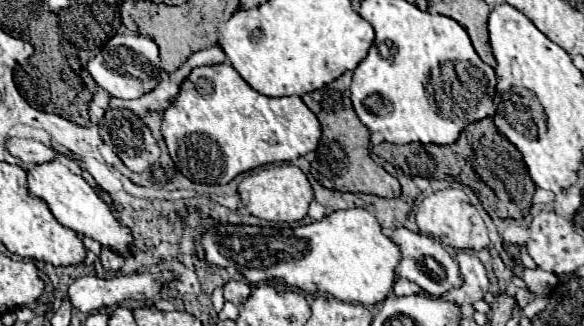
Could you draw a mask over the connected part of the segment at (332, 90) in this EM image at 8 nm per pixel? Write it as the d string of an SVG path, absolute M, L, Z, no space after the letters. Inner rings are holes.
M347 71L333 83L317 91L305 93L301 97L303 103L317 115L323 127L323 137L315 151L319 157L315 157L317 173L313 173L313 177L327 189L351 191L351 193L371 193L379 197L399 197L401 195L399 181L393 175L389 175L383 167L377 167L373 159L369 157L369 129L361 125L350 99L352 76L353 72Z

